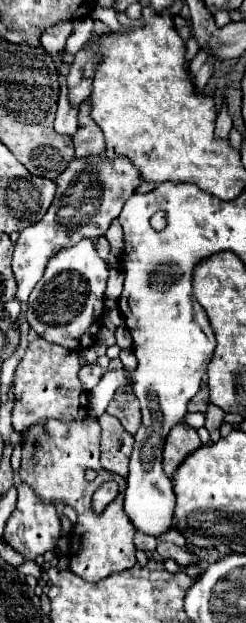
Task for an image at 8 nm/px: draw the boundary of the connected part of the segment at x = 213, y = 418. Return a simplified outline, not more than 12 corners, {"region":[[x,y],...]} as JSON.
{"region":[[214,404],[207,410],[206,428],[211,443],[220,439],[226,413]]}

